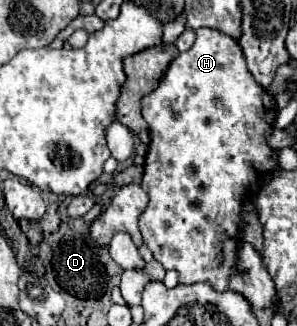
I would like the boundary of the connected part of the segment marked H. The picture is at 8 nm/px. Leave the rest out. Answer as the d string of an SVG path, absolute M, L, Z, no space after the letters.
M199 28L195 44L187 52L181 52L177 58L173 58L169 62L169 68L165 70L165 74L159 80L157 88L141 100L141 106L143 106L143 118L149 124L149 138L151 138L149 150L147 150L147 156L145 156L145 164L143 164L145 172L143 172L143 180L141 180L143 190L149 194L149 206L139 218L139 228L141 228L141 234L143 234L143 242L151 250L153 258L163 264L165 270L177 270L179 272L179 284L209 282L213 286L213 290L223 292L223 290L227 290L231 278L241 272L237 268L237 262L239 262L239 246L241 246L243 206L245 206L247 200L253 200L255 194L259 194L259 190L263 186L267 186L275 176L281 174L279 150L269 146L269 142L267 142L267 138L271 136L271 130L275 126L277 104L275 104L273 96L263 86L259 86L255 82L255 78L251 78L251 72L247 70L243 52L239 50L239 44L233 38L221 34L219 30L213 30L213 28Z

